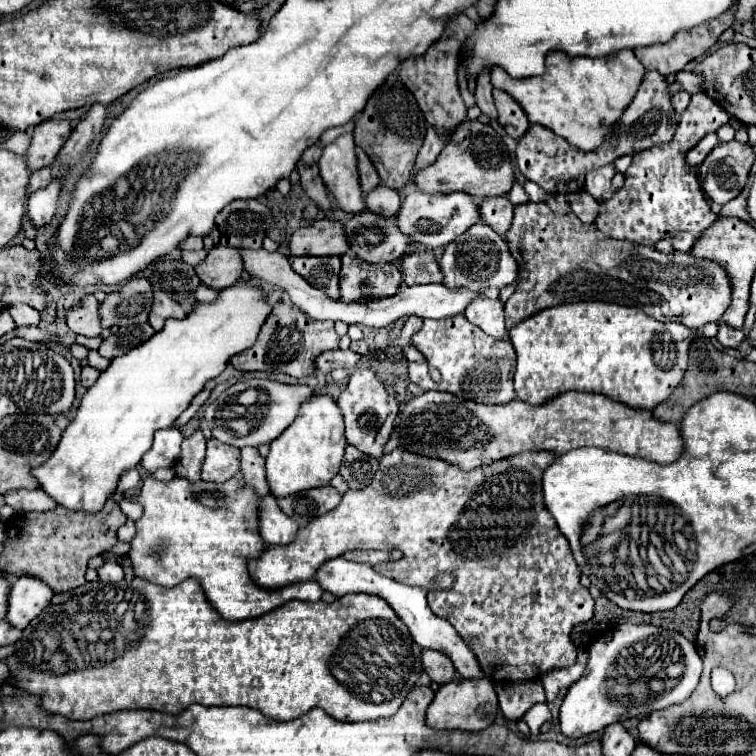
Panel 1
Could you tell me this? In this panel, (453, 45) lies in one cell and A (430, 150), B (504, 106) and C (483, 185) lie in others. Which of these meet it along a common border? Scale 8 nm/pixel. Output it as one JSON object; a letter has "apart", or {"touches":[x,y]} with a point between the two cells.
{"A":{"touches":[435,130]},"B":"apart","C":{"touches":[456,127]}}

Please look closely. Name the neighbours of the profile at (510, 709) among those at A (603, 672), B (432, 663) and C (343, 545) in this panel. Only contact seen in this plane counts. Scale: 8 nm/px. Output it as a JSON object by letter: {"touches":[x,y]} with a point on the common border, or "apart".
{"A":"apart","B":"apart","C":{"touches":[517,682]}}

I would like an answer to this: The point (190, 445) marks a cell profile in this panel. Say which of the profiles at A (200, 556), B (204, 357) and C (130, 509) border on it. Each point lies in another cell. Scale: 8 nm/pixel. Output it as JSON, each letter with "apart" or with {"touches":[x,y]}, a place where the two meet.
{"A":{"touches":[188,479]},"B":"apart","C":"apart"}

